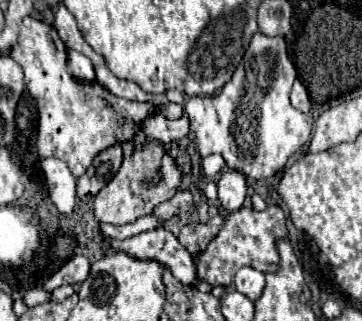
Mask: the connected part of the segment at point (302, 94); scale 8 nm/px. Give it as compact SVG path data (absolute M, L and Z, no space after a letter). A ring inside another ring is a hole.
M294 81L294 87L292 87L292 95L290 95L290 99L292 99L292 105L298 109L298 111L302 111L302 113L308 113L310 111L310 97L308 97L308 91L304 89L304 85L300 83L300 81Z

